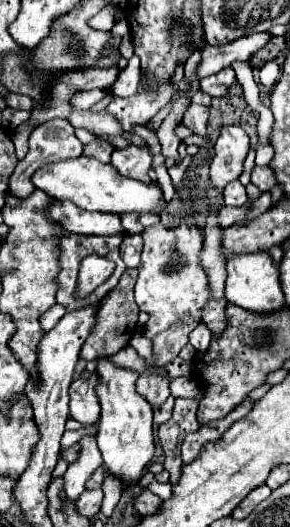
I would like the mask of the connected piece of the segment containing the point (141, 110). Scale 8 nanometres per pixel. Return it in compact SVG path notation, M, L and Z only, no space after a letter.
M143 80L139 84L139 92L131 98L119 98L115 96L113 102L107 106L107 110L119 118L121 126L127 130L127 132L133 132L131 126L133 124L141 124L141 126L147 126L151 122L151 118L169 102L169 98L175 94L175 90L181 88L183 92L187 90L187 84L185 80L179 84L179 86L173 86L171 82L167 82L163 88L159 88L155 94L147 94L145 88L143 88Z

